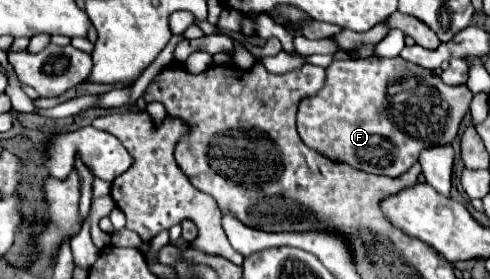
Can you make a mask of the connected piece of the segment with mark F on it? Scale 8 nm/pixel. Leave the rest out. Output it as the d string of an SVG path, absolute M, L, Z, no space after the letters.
M370 56L368 60L334 60L326 68L326 86L310 98L304 98L298 108L300 138L314 150L332 160L346 162L358 170L386 176L402 176L418 162L418 156L428 146L452 144L460 122L470 110L472 92L466 84L446 86L440 76L418 64L396 58Z

